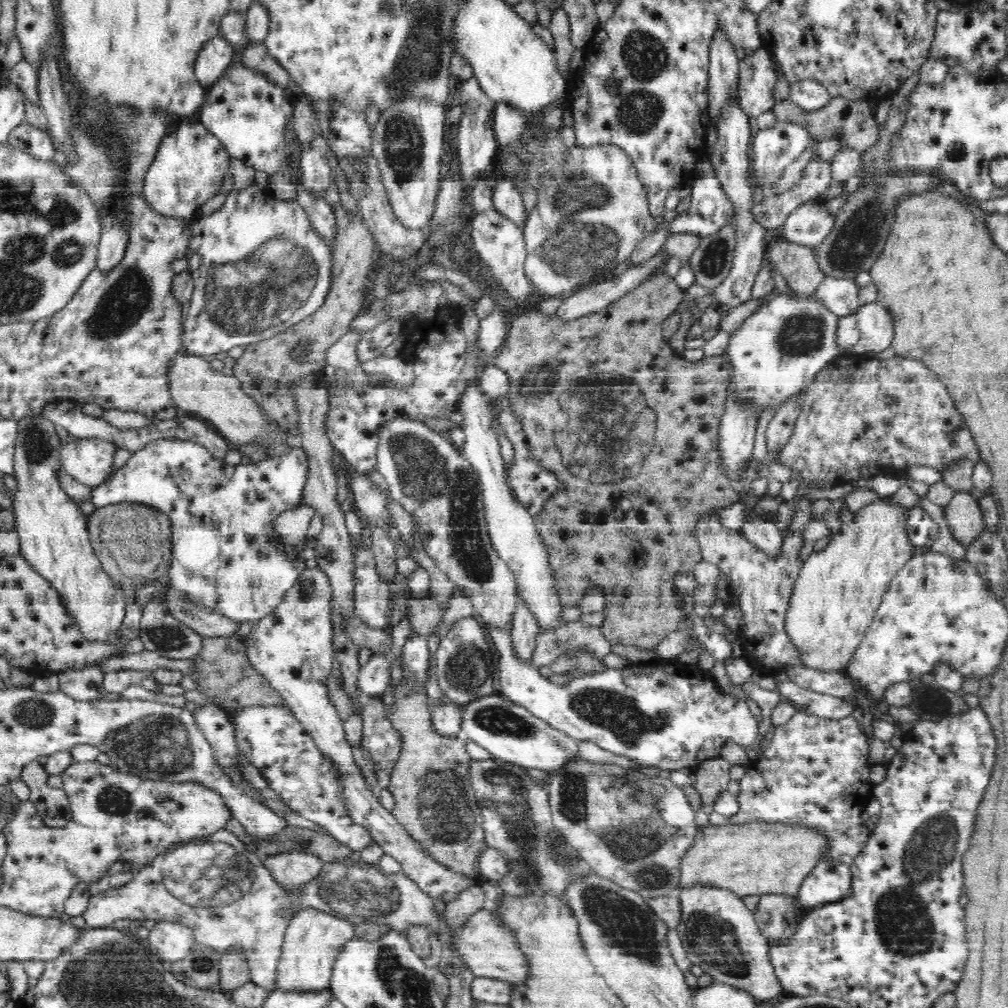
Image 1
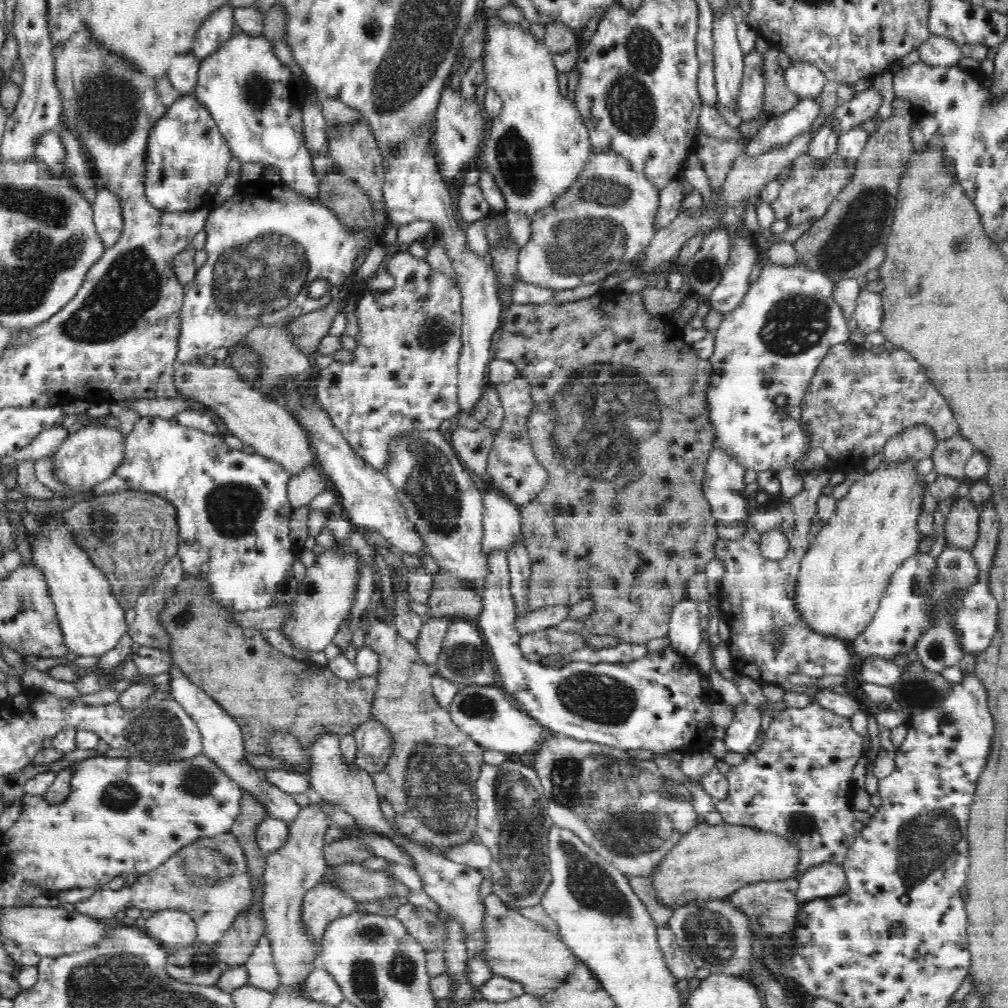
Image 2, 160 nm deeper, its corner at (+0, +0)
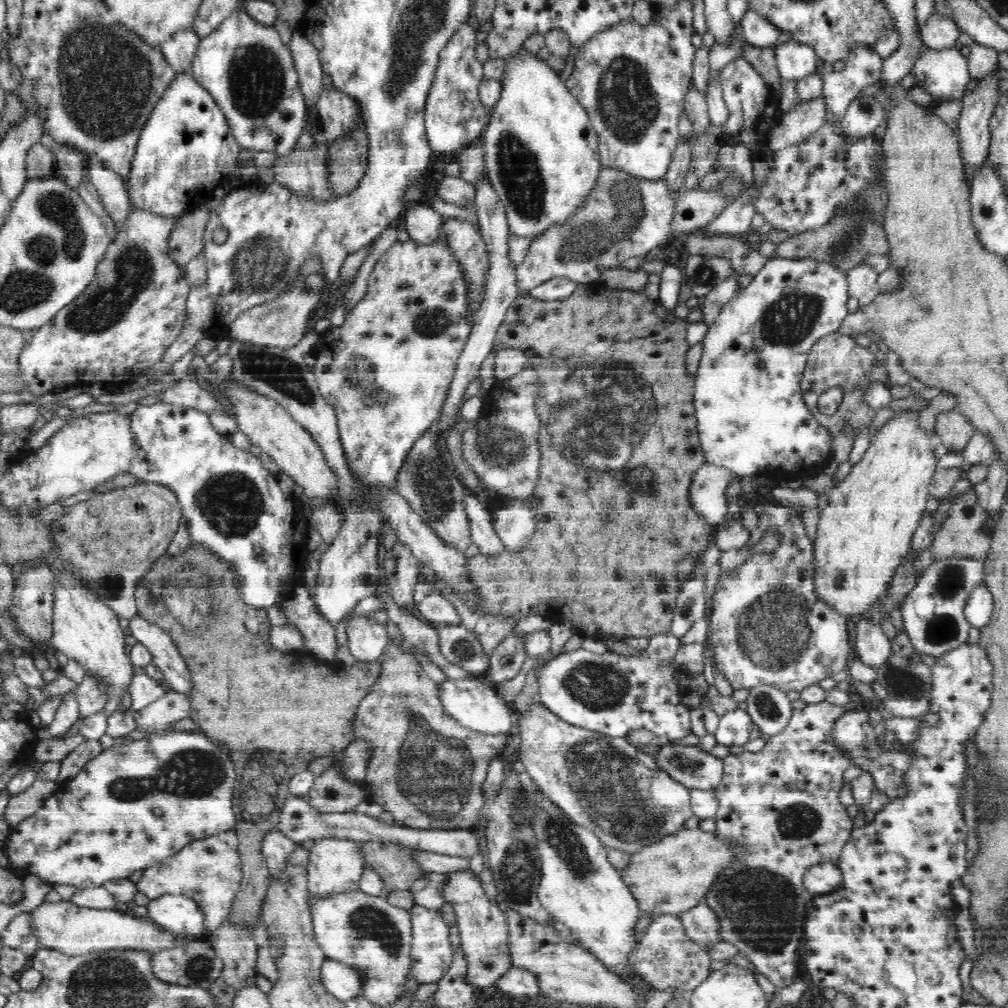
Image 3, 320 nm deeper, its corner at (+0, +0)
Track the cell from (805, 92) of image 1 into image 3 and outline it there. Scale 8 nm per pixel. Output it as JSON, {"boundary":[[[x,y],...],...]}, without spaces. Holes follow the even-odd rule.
{"boundary":[[[784,42],[775,49],[775,63],[781,77],[800,82],[820,67],[817,64],[817,56],[810,46],[803,46],[798,42]]]}

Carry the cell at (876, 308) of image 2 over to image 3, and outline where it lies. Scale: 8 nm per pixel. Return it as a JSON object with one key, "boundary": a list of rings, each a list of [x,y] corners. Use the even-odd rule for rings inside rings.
{"boundary":[[[866,263],[857,264],[847,272],[848,294],[859,300],[859,307],[870,306],[882,292],[876,283],[878,275],[876,270]]]}

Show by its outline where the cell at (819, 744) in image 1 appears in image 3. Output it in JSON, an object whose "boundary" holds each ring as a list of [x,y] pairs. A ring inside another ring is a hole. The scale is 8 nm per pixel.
{"boundary":[[[822,701],[816,704],[806,703],[804,708],[796,709],[791,714],[791,718],[783,728],[782,732],[774,736],[766,737],[764,747],[758,752],[743,751],[740,754],[729,753],[723,759],[724,776],[722,782],[714,794],[719,803],[719,808],[716,814],[716,837],[722,843],[736,843],[738,845],[737,857],[733,860],[732,864],[728,864],[724,868],[724,872],[720,872],[716,876],[716,882],[712,884],[710,890],[703,898],[705,902],[718,917],[720,925],[720,939],[724,943],[732,943],[739,950],[742,950],[752,964],[755,966],[757,975],[763,982],[770,980],[775,984],[778,990],[790,986],[795,978],[798,978],[798,966],[800,966],[800,955],[794,956],[794,952],[798,952],[800,944],[802,944],[802,924],[806,920],[806,907],[807,904],[813,899],[806,887],[803,887],[803,877],[806,872],[815,865],[830,862],[834,865],[839,864],[841,854],[843,853],[844,846],[849,843],[853,832],[853,819],[850,818],[846,806],[839,802],[838,794],[842,786],[842,774],[847,768],[852,768],[852,755],[848,753],[848,749],[842,747],[840,743],[836,743],[834,739],[834,726],[836,722],[844,716],[847,711],[846,707]]]}

